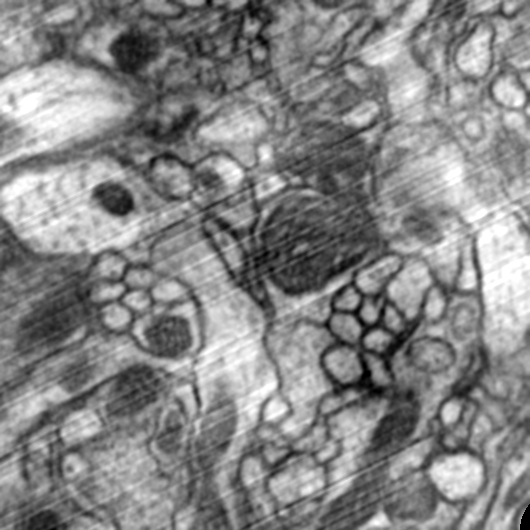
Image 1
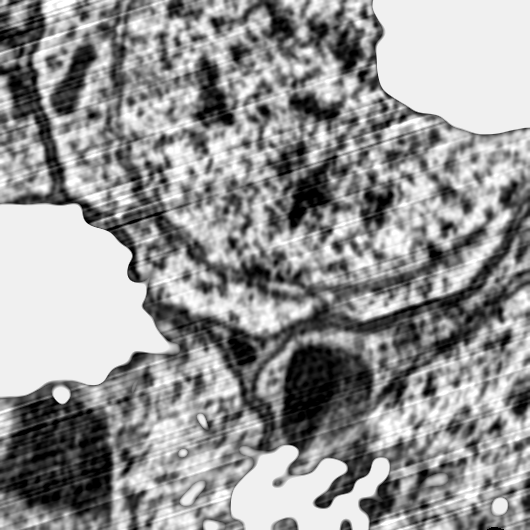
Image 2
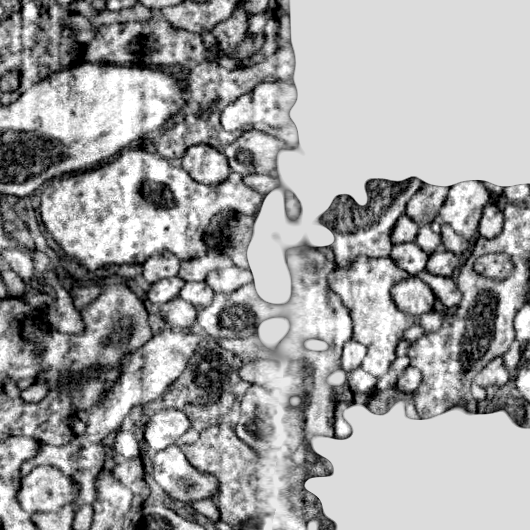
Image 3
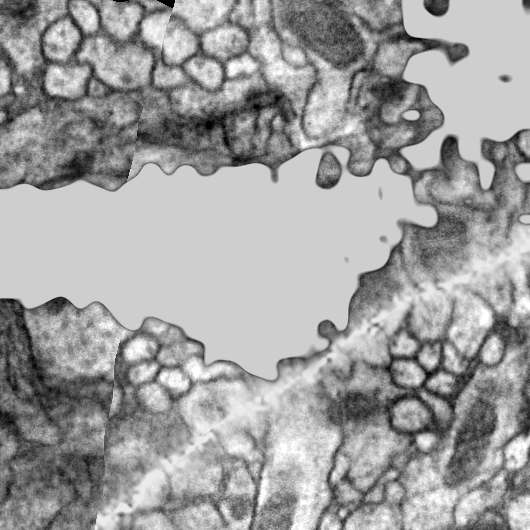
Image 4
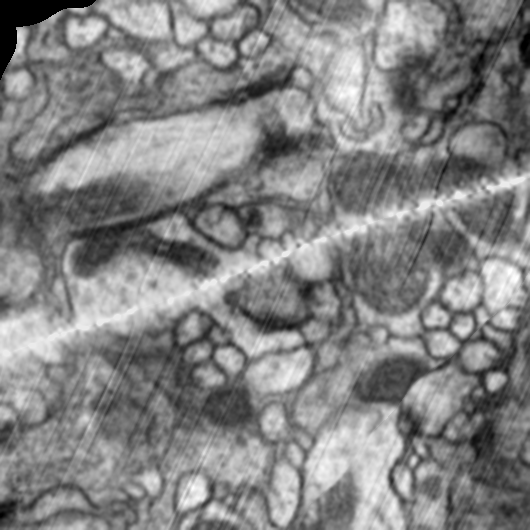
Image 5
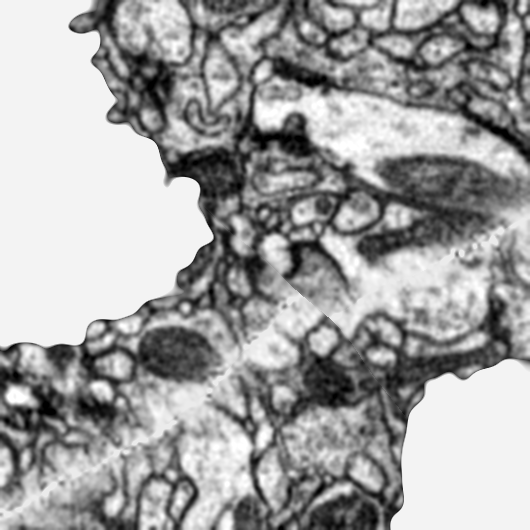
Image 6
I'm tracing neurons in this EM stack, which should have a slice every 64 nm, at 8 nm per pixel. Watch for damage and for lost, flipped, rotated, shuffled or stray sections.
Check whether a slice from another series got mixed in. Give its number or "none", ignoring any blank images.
2

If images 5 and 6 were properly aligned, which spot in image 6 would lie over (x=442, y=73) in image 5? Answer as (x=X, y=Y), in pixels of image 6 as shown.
(x=125, y=69)

